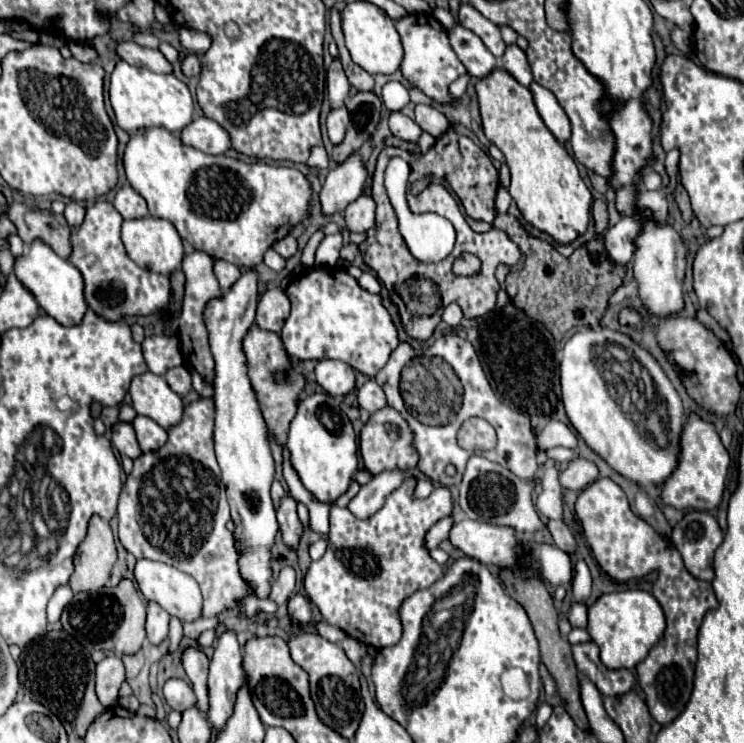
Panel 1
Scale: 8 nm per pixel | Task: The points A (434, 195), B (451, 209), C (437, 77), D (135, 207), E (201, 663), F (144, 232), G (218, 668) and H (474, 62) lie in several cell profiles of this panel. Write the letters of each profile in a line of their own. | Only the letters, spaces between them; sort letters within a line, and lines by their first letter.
A B
C
D
E
F
G
H

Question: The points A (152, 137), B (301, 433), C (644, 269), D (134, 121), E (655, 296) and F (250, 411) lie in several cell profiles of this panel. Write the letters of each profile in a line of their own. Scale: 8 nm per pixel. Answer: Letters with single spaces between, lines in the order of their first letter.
A
B
C E
D
F

